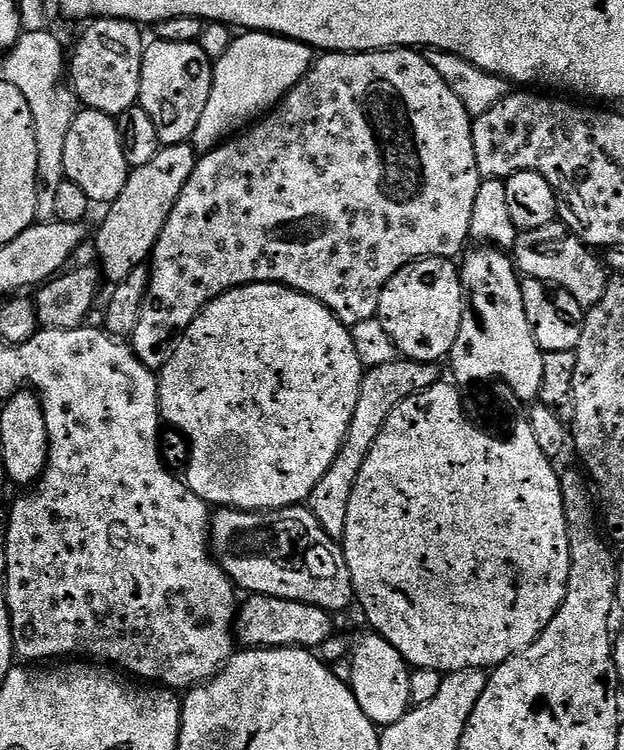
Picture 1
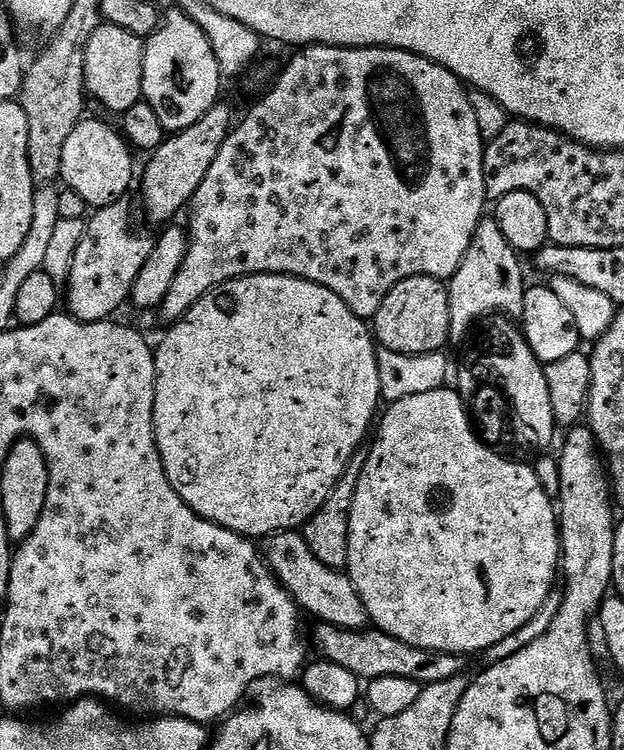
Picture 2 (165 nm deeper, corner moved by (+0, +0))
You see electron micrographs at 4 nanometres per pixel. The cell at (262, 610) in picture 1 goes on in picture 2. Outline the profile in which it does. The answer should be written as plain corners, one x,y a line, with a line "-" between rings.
317,623
315,627
312,632
312,644
320,651
317,653
323,659
338,662
338,666
350,670
350,674
354,674
361,682
371,682
378,678
410,678
410,682
418,682
423,686
434,682
446,682
446,678
454,678
465,671
465,657
410,646
372,626
346,630

